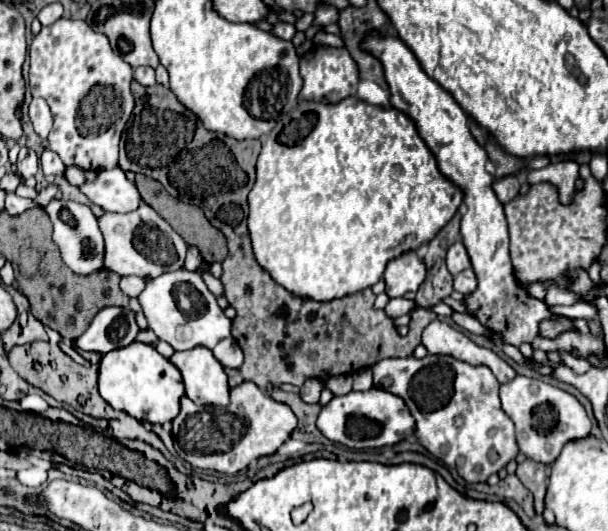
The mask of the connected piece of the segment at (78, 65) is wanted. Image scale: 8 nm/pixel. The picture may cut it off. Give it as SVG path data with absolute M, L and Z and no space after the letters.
M59 18L55 24L41 28L29 46L29 90L33 96L41 96L51 106L55 116L53 130L49 134L49 148L59 154L63 164L77 164L83 170L105 170L117 166L121 132L133 112L133 94L129 82L133 68L113 52L109 38L95 32L85 20Z

